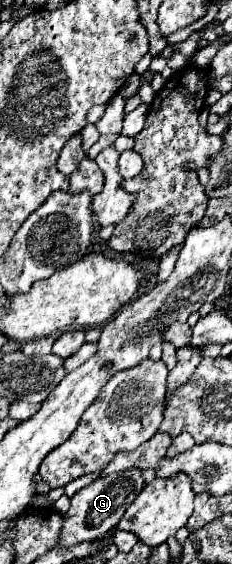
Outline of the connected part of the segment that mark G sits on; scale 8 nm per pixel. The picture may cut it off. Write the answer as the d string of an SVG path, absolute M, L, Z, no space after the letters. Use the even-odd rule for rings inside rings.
M133 468L133 470L125 470L125 472L115 472L107 478L97 478L95 482L91 482L83 490L79 490L71 498L71 508L65 514L65 526L61 528L61 540L57 546L69 548L79 542L91 542L95 538L103 538L111 528L115 528L119 524L127 506L143 490L143 484L145 484L145 480L143 480L141 472L137 468Z

